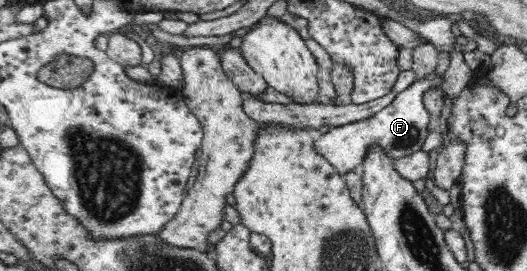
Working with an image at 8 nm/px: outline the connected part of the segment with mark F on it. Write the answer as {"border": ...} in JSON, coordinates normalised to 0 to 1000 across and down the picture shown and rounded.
{"border":[[[825,262],[806,288],[791,292],[776,325],[757,343],[738,395],[731,395],[704,439],[662,454],[651,469],[632,469],[615,498],[602,494],[598,554],[645,642],[657,642],[666,624],[685,613],[706,531],[723,539],[731,568],[746,590],[797,557],[806,535],[812,491],[818,487],[814,454],[822,439],[803,384],[803,358],[814,336],[841,328],[841,303],[844,303],[843,269],[829,273]]]}

